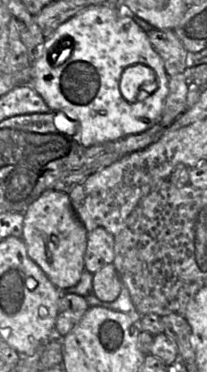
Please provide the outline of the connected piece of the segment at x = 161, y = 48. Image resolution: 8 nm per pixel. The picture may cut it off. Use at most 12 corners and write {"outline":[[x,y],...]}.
{"outline":[[153,28],[148,37],[169,77],[184,72],[189,52],[173,30]]}

